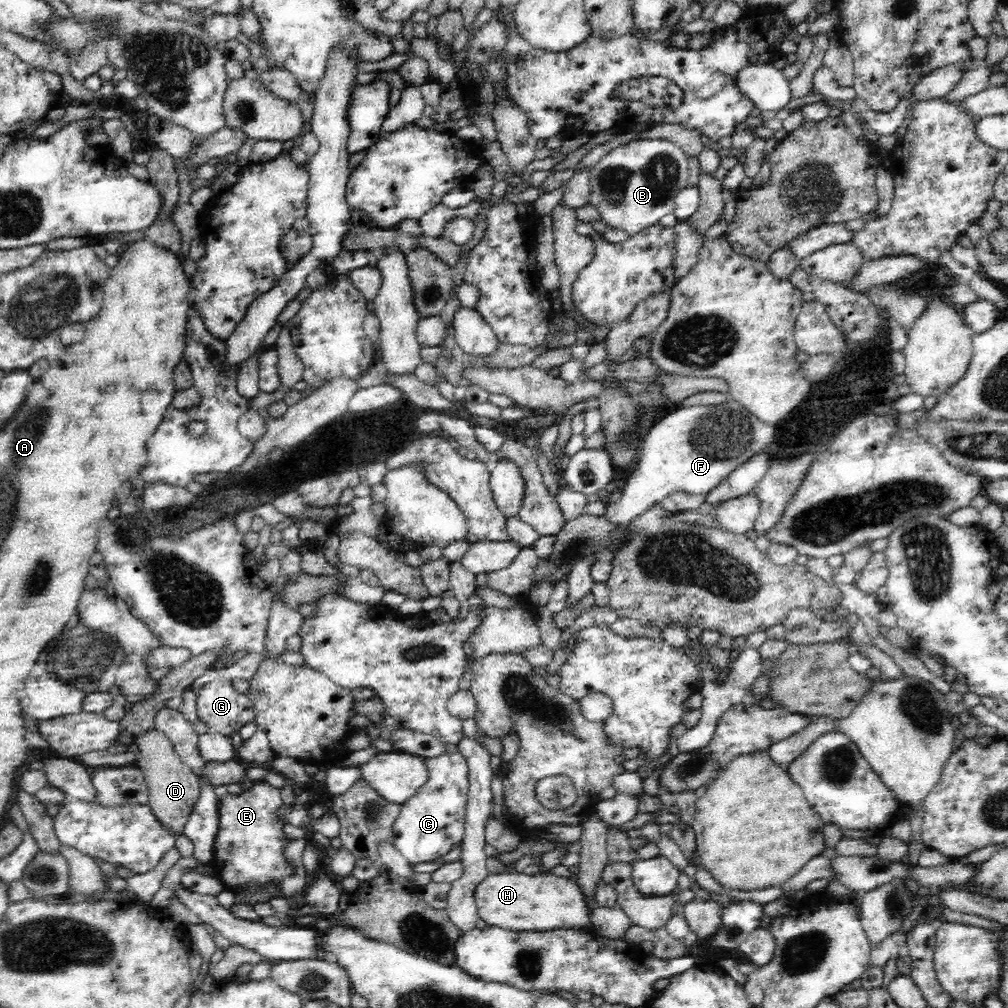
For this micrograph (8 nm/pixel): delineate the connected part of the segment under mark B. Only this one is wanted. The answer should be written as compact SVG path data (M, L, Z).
M635 139L607 153L591 167L591 198L588 205L596 207L602 221L612 230L624 230L628 240L637 239L650 226L658 225L664 217L673 214L677 195L689 186L689 156L670 140Z

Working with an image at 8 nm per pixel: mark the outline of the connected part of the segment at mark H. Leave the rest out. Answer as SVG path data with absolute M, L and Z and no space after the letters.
M490 873L475 888L479 918L490 926L512 931L548 931L589 928L589 903L573 877L538 873Z

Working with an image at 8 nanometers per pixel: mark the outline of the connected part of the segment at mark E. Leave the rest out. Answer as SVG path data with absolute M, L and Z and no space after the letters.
M254 781L254 786L242 791L240 796L228 792L219 802L218 832L210 864L221 883L234 894L240 888L252 890L274 882L280 884L282 878L292 876L298 870L284 857L289 839L284 833L284 822L276 817L276 810L283 804L280 791L266 781Z

